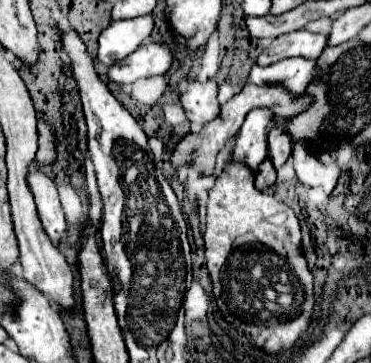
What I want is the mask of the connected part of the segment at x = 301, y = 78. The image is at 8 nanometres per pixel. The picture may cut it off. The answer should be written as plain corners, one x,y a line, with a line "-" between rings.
283,59
267,67
253,65
247,81
257,85
281,83
281,87
289,87
289,91
303,91
315,73
315,61
311,59

